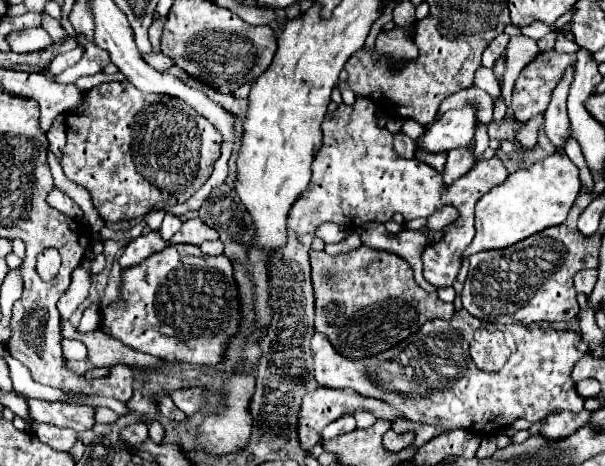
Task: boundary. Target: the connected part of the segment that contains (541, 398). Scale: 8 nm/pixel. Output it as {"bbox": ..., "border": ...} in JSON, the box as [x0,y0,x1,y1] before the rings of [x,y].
{"bbox":[314,308,588,434],"border":[[[462,308],[452,320],[430,320],[388,352],[362,360],[340,356],[324,334],[314,334],[314,378],[326,388],[352,388],[362,396],[384,400],[410,420],[442,424],[446,430],[464,428],[476,434],[502,430],[518,418],[538,422],[552,410],[580,412],[584,408],[584,400],[576,394],[570,378],[574,364],[588,352],[580,332],[530,330],[520,324],[502,326],[512,356],[500,372],[484,372],[470,358],[468,342],[476,330],[488,326]]]}

